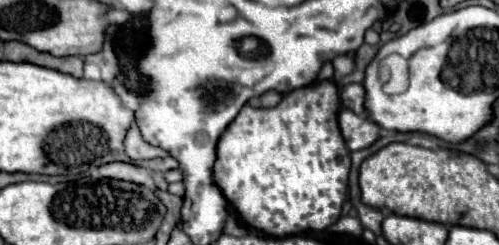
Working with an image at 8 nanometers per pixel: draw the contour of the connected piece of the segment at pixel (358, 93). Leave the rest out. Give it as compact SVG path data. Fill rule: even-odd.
M349 83L349 85L343 85L343 87L341 87L339 99L341 99L341 105L343 105L345 109L351 109L355 115L365 117L363 95L365 95L365 91L363 91L363 87L361 87L359 83Z

